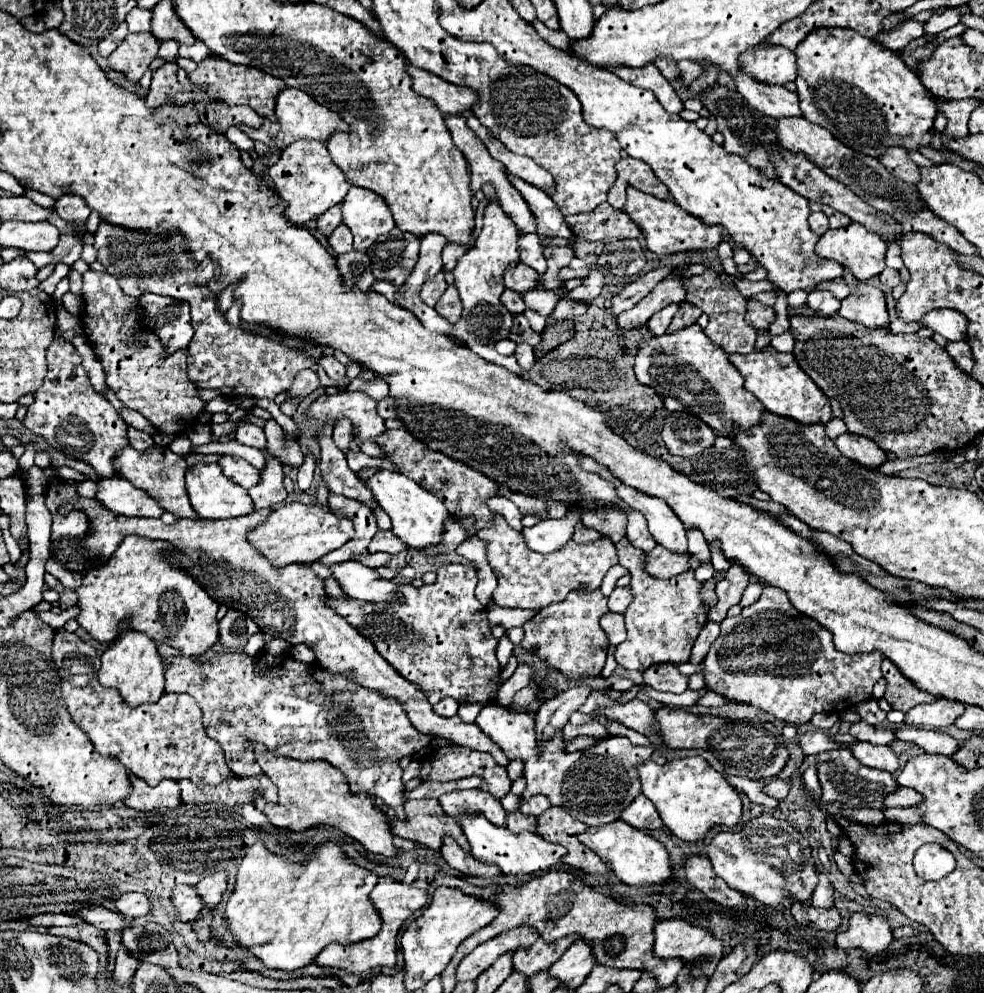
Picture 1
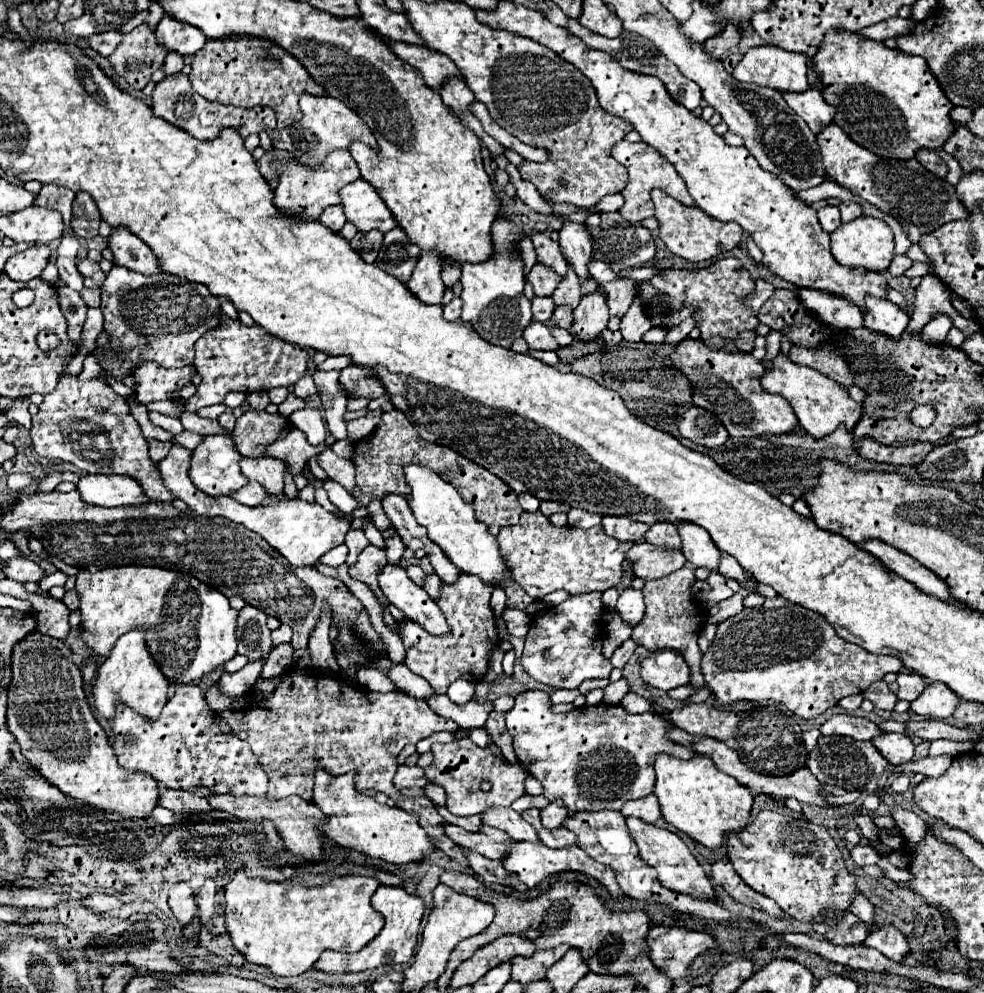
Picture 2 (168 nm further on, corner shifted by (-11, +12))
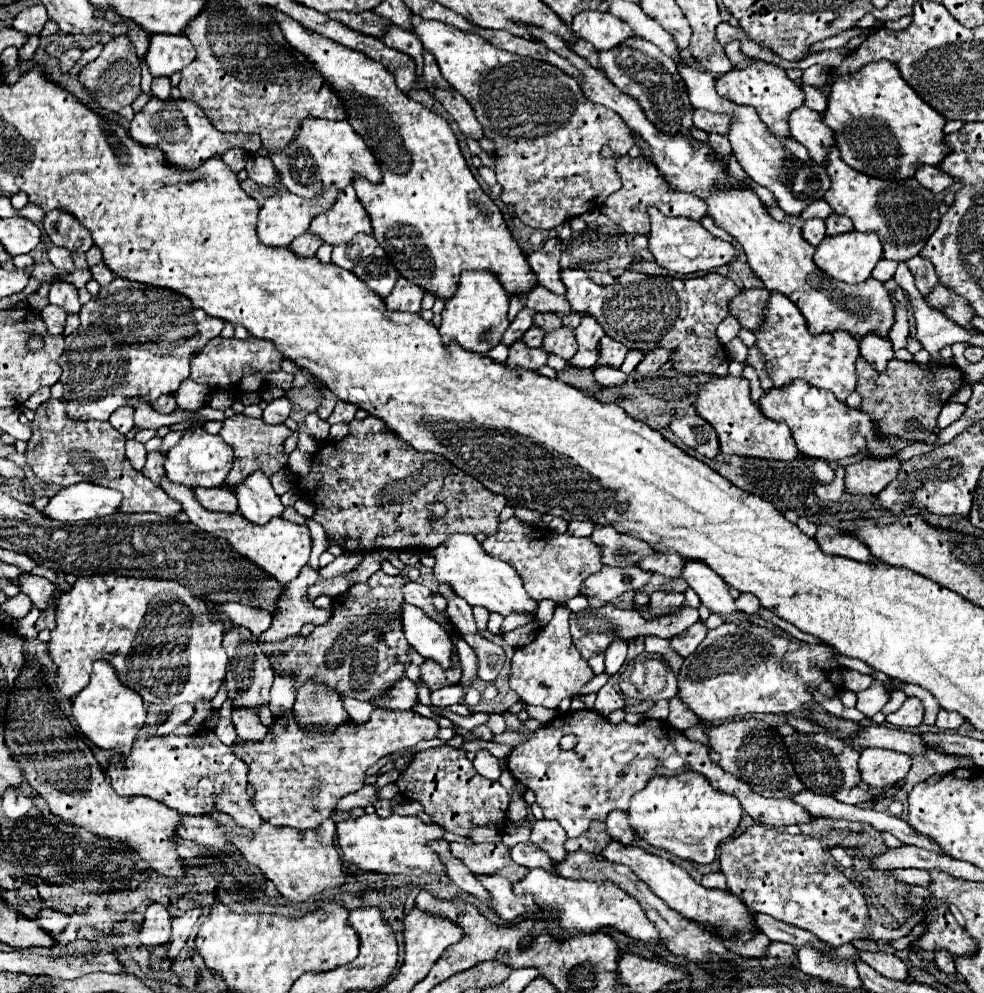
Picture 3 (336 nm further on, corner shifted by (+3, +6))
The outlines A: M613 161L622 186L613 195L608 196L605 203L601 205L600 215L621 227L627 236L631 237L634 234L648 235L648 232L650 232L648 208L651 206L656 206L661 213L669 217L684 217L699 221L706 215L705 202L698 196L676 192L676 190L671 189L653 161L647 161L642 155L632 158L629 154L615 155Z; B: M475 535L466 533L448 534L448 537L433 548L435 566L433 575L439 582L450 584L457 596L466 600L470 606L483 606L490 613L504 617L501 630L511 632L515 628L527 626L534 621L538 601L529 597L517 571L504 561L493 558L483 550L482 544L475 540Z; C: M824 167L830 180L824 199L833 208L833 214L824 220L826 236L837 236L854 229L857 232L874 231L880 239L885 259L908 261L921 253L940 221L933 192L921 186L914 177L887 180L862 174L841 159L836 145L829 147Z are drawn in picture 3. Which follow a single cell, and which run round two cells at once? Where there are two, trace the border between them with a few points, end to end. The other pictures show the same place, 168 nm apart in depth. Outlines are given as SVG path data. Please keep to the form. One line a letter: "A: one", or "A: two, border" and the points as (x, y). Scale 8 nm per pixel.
A: one
B: two, border (533, 615), (512, 610), (504, 617)
C: two, border (833, 213), (846, 215), (852, 221), (854, 228)

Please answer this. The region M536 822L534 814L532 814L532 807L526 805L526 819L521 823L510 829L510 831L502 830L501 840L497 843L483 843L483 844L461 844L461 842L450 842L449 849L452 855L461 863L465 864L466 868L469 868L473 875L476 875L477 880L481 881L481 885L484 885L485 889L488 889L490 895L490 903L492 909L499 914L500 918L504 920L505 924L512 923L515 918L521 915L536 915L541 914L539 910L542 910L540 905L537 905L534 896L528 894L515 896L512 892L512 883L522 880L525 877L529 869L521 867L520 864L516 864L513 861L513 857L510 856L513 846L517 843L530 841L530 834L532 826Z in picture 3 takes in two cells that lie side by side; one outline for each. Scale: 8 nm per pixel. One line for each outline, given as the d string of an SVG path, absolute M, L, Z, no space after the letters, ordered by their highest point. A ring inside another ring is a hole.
M526 805L526 819L510 831L502 830L499 842L469 846L469 844L454 841L450 842L449 849L452 855L461 860L461 863L464 863L473 875L498 875L515 883L522 880L529 869L516 864L510 853L517 843L530 841L532 826L535 822L532 807Z
M476 875L485 889L488 889L492 909L499 914L505 924L512 923L521 915L541 914L540 905L537 905L534 896L528 894L515 896L512 892L512 883L498 875Z

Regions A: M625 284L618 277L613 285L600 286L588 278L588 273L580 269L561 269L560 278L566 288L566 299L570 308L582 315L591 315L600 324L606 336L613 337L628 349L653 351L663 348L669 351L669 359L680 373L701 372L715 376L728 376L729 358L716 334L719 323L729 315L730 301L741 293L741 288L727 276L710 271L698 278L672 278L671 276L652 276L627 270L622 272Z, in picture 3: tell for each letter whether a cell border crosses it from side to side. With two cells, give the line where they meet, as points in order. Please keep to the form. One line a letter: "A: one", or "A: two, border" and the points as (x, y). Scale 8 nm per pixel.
A: one

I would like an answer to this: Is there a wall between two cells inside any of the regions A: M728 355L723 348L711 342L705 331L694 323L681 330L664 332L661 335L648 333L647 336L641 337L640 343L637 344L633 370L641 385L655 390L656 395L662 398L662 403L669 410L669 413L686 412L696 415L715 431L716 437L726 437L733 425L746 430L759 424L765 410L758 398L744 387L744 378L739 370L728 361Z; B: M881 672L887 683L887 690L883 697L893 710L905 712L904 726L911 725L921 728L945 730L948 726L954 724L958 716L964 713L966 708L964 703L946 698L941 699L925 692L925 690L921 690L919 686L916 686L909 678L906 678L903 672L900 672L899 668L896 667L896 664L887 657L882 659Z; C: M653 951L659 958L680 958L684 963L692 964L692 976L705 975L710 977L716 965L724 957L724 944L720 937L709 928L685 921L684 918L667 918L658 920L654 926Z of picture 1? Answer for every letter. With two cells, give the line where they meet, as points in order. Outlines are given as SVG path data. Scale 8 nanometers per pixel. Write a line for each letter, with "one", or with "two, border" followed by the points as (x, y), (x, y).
A: one
B: two, border (939, 698), (933, 702), (918, 703), (905, 712)
C: one

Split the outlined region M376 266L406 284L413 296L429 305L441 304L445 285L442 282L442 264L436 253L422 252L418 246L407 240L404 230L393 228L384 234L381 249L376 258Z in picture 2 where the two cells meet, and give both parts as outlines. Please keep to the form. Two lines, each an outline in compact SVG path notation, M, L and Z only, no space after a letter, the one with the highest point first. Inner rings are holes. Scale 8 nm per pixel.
M396 227L384 234L381 249L377 254L376 266L393 275L402 284L406 284L421 253L418 246L407 240L404 230Z
M422 252L406 287L424 304L440 305L445 289L440 257L436 253Z

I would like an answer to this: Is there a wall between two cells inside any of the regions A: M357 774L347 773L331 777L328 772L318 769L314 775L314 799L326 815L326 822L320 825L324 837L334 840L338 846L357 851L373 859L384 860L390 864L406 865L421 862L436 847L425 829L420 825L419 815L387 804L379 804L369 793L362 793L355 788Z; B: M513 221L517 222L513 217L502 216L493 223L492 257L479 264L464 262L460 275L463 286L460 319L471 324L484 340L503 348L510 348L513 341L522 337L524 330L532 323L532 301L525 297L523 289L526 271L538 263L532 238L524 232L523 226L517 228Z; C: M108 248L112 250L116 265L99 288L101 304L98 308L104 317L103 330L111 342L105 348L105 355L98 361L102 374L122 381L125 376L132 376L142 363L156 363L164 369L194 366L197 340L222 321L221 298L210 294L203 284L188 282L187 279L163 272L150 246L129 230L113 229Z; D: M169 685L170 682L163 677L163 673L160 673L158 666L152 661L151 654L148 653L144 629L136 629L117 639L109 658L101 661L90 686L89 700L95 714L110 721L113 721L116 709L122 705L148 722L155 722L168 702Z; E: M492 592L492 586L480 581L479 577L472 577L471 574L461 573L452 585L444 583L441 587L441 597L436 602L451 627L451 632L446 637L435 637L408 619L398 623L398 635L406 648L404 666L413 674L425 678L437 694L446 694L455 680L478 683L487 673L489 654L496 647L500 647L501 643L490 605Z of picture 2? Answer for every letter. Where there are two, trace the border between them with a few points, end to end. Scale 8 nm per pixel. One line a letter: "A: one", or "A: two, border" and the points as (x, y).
A: one
B: two, border (527, 234), (518, 243), (518, 254), (525, 271)
C: two, border (116, 265), (127, 267), (139, 273), (161, 271)
D: one
E: one

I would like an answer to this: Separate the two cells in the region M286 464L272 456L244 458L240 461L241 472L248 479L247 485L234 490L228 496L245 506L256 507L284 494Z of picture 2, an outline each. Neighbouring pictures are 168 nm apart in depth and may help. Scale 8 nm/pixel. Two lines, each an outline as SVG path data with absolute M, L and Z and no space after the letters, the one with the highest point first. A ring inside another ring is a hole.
M272 456L244 458L240 461L241 472L248 480L259 482L264 493L270 498L280 498L284 494L284 472L286 464Z
M251 480L247 481L246 486L240 487L239 490L234 490L228 496L231 496L239 504L250 507L256 507L272 500L267 493L264 493L263 486L260 486L259 482Z

